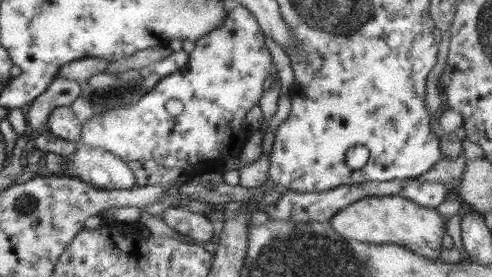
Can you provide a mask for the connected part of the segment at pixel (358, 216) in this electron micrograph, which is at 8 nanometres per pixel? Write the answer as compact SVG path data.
M372 196L350 203L330 218L331 226L343 238L367 243L395 243L431 261L440 259L447 219L436 208L427 208L406 198Z

